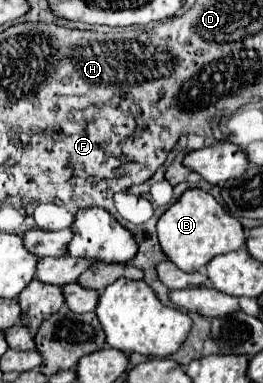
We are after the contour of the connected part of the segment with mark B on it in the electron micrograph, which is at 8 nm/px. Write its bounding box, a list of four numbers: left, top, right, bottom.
[157,189,245,271]

